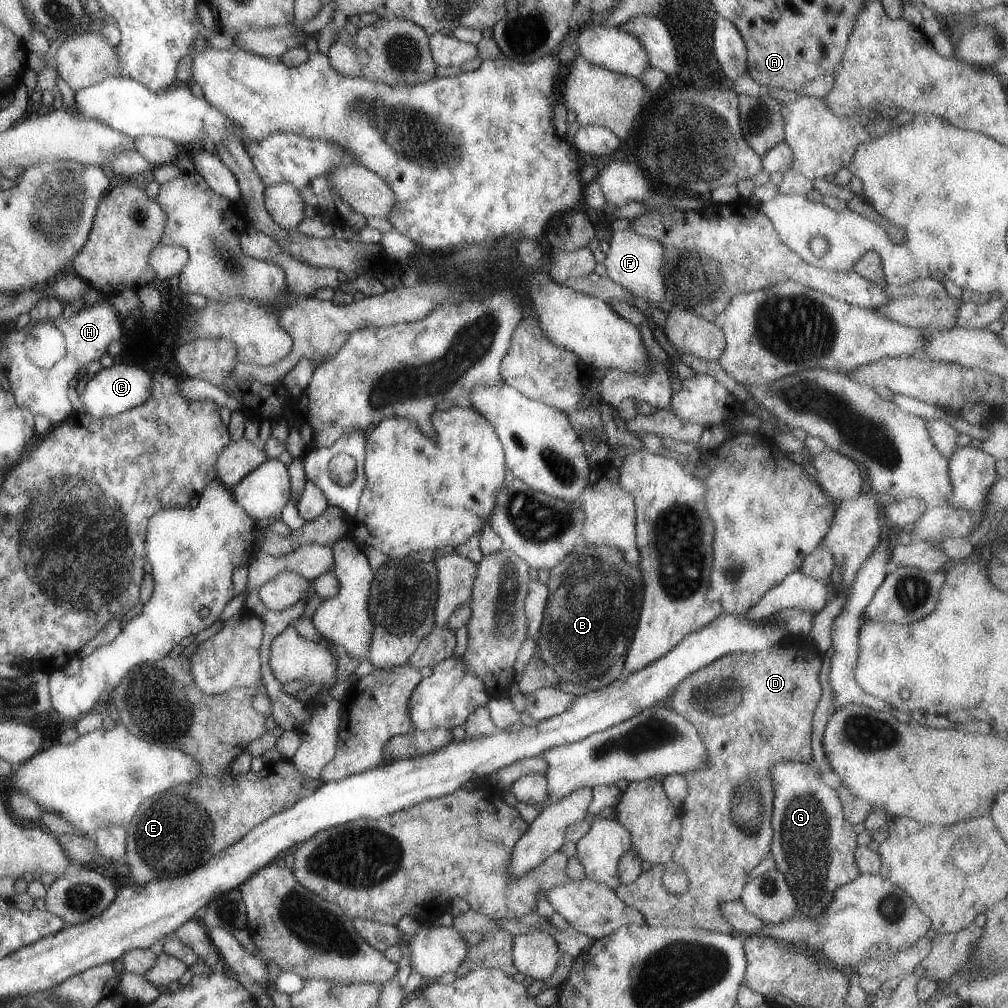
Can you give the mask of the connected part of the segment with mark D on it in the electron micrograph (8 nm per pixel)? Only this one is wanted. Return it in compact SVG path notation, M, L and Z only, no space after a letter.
M787 635L780 640L780 642L774 644L770 648L763 651L752 652L739 652L728 653L721 656L719 659L713 660L710 664L703 666L701 669L696 670L691 675L688 675L684 680L681 680L677 684L676 694L670 696L670 708L675 712L683 716L688 722L694 725L694 728L698 731L700 738L705 746L707 752L707 760L703 763L703 766L695 771L689 771L685 775L682 775L688 785L688 796L680 806L680 820L681 820L681 835L679 838L678 846L675 851L672 852L671 861L684 869L689 880L689 887L685 893L672 894L668 892L661 881L665 865L662 863L653 864L650 870L641 872L640 876L636 878L634 882L629 885L620 885L615 891L628 906L636 908L640 911L645 918L645 923L651 927L680 927L680 928L692 928L698 927L709 931L716 931L719 933L734 933L732 925L721 915L720 905L726 901L738 901L741 898L742 891L746 886L746 883L751 878L754 868L758 866L765 856L771 852L771 842L773 837L773 830L771 827L771 812L773 809L773 786L769 774L771 768L776 763L784 761L796 761L808 763L811 762L811 732L812 732L812 716L816 712L818 702L820 702L820 696L822 694L822 684L818 675L820 669L824 663L825 656L822 655L815 647L812 646L808 635L799 635L798 637Z

